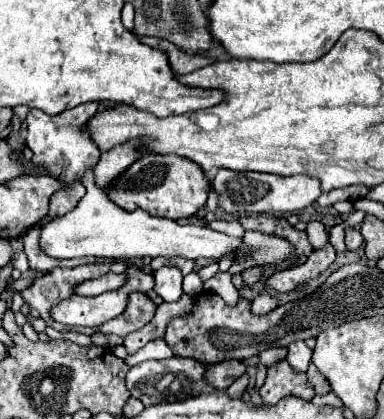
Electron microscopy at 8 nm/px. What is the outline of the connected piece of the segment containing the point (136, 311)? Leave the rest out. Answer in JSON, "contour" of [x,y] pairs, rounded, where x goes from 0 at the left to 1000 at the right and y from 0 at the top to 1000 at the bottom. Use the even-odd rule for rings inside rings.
{"contour":[[[344,699],[344,714],[333,718],[333,733],[323,742],[323,752],[297,757],[292,766],[276,766],[271,776],[250,780],[250,785],[198,785],[208,795],[240,800],[240,795],[302,795],[313,804],[328,804],[333,795],[375,780],[380,771],[391,771],[391,761],[406,747],[406,728],[391,723],[391,714],[375,699]]]}

